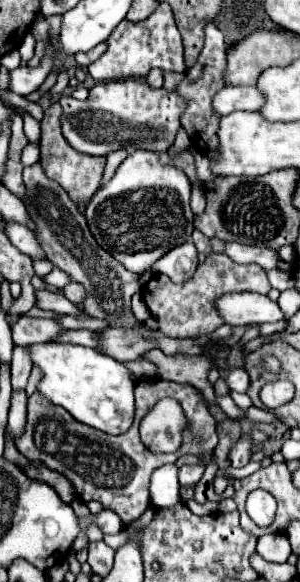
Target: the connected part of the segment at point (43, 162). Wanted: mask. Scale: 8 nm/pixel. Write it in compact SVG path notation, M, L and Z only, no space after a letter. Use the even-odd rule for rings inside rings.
M53 103L45 111L45 117L41 121L41 141L39 141L41 157L39 157L39 165L43 167L45 175L51 181L57 181L67 191L67 195L76 205L80 203L87 204L99 188L107 159L105 157L83 155L83 153L77 153L77 151L69 149L67 141L61 137L61 131L59 131L59 115L61 115L59 103Z

